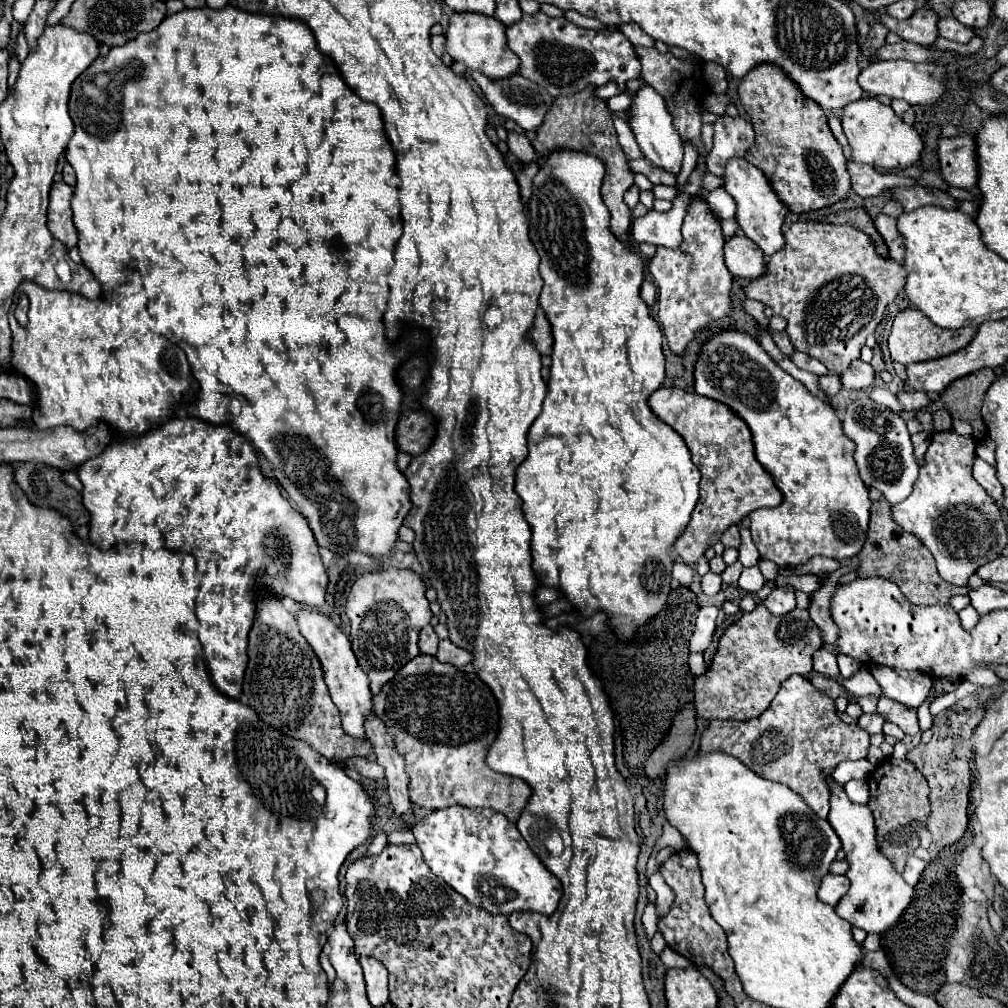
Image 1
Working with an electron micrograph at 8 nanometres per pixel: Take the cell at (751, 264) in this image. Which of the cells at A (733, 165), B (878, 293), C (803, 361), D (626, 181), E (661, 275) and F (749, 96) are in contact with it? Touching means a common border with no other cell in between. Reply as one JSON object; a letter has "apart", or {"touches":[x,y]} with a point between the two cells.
{"A":{"touches":[755,243]},"B":{"touches":[763,275]},"C":"apart","D":"apart","E":{"touches":[725,261]},"F":"apart"}

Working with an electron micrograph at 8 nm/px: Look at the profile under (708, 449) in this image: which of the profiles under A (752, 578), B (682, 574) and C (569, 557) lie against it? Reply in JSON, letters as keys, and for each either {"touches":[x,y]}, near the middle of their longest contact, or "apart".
{"A":"apart","B":{"touches":[682,560]},"C":{"touches":[690,457]}}

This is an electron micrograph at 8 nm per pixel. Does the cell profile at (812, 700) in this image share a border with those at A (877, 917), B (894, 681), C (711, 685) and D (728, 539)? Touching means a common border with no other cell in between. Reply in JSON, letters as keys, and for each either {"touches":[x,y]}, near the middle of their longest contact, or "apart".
{"A":{"touches":[828,794]},"B":"apart","C":{"touches":[766,708]},"D":"apart"}

